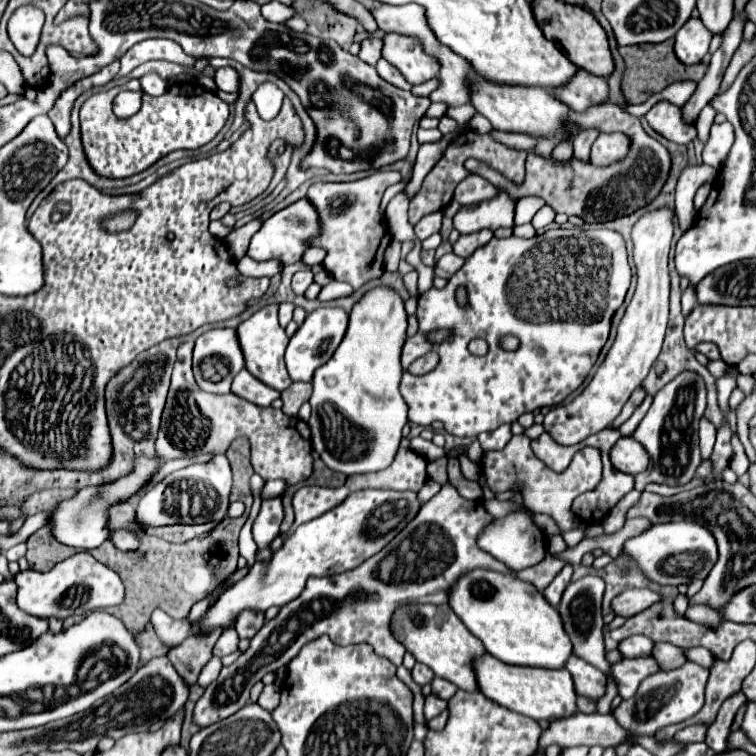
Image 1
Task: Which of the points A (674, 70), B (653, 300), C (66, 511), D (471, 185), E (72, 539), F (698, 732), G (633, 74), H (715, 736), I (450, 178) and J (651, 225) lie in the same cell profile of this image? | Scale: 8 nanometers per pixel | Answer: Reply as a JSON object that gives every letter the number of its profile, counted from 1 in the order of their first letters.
{"A":1,"B":2,"C":3,"D":4,"E":3,"F":5,"G":1,"H":6,"I":7,"J":2}

